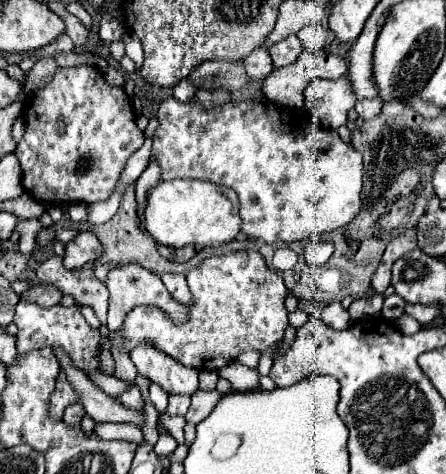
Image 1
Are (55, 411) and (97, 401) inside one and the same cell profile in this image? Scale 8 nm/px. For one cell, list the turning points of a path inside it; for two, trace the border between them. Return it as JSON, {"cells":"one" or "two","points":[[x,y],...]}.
{"cells":"two","points":[[61,371],[64,371],[67,381],[70,383],[70,386],[73,389],[75,389],[75,393],[79,396],[79,403]]}

